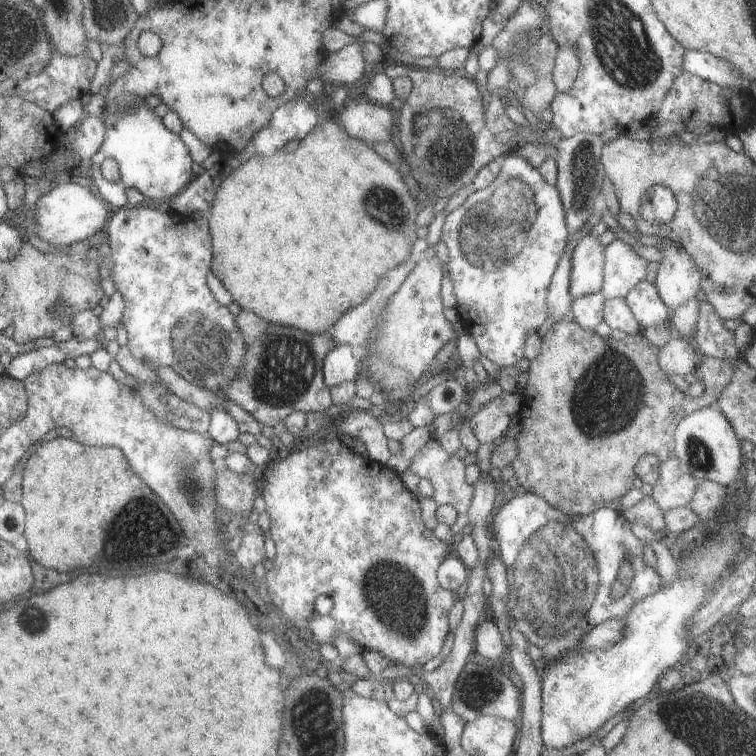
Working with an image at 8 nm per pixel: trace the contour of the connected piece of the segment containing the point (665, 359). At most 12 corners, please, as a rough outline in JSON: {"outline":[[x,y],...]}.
{"outline":[[673,337],[656,359],[665,374],[695,374],[703,356]]}

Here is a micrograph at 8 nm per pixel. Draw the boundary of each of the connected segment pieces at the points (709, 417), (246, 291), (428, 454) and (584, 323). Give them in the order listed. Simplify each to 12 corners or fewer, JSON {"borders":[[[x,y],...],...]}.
{"borders":[[[707,405],[679,420],[681,471],[731,484],[741,447],[729,421]],[[339,123],[215,189],[210,272],[327,332],[415,242],[403,176]],[[431,438],[405,471],[431,483],[436,505],[456,510],[454,539],[467,528],[472,487],[463,460]],[[598,290],[574,298],[567,317],[593,331],[606,299]]]}

